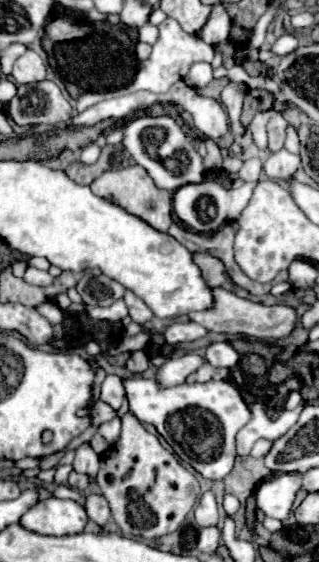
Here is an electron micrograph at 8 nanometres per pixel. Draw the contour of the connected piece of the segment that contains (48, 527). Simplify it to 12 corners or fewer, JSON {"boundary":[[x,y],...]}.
{"boundary":[[74,500],[32,506],[20,524],[48,536],[78,534],[88,522]]}

